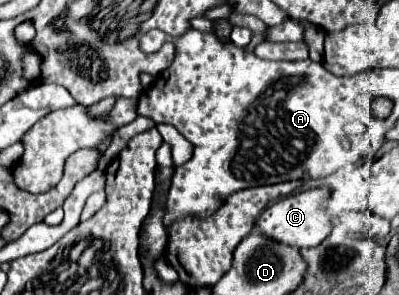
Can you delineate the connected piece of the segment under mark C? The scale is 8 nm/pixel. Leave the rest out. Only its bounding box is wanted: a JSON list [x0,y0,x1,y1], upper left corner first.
[255,188,331,248]

